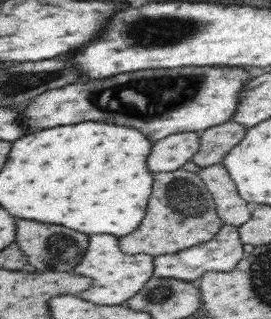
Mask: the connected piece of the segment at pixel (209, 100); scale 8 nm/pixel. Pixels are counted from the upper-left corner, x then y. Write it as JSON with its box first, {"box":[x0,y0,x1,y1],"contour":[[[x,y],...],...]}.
{"box":[24,66,252,142],"contour":[[[184,66],[170,69],[138,70],[116,74],[112,78],[92,80],[88,84],[72,84],[58,90],[48,90],[27,103],[24,124],[32,128],[52,128],[78,124],[86,120],[132,126],[148,134],[152,142],[170,134],[196,132],[201,134],[211,126],[232,120],[238,110],[240,92],[252,80],[242,68],[214,66]]]}

